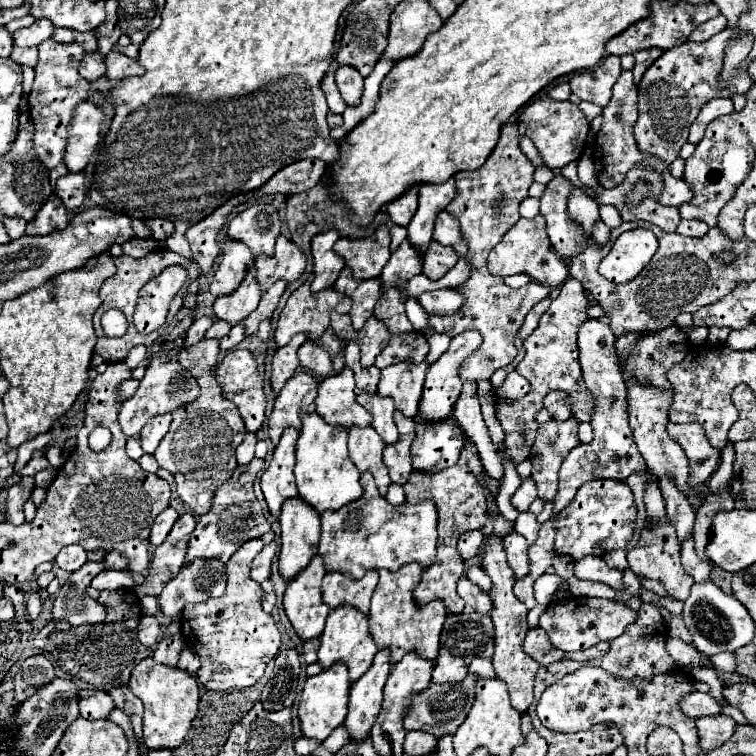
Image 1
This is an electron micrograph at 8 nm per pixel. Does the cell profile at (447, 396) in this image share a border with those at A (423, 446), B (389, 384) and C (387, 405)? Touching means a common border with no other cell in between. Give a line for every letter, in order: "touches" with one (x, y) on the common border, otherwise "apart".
A: touches (432, 420)
B: touches (422, 388)
C: apart

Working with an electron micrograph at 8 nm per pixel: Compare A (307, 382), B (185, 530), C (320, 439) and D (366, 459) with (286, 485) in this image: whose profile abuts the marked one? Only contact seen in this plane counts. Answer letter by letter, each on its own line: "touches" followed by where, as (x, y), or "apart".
A: touches (284, 430)
B: apart
C: touches (295, 463)
D: apart

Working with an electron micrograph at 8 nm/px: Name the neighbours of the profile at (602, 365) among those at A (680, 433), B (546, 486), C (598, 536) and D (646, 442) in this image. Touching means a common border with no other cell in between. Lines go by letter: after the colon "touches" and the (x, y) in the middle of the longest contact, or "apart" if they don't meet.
A: apart
B: touches (560, 468)
C: touches (589, 481)
D: touches (627, 418)

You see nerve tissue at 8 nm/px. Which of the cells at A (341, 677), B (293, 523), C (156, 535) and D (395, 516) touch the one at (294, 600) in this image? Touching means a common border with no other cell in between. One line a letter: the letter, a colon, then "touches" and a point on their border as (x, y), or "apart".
A: apart
B: touches (303, 567)
C: apart
D: touches (322, 560)

